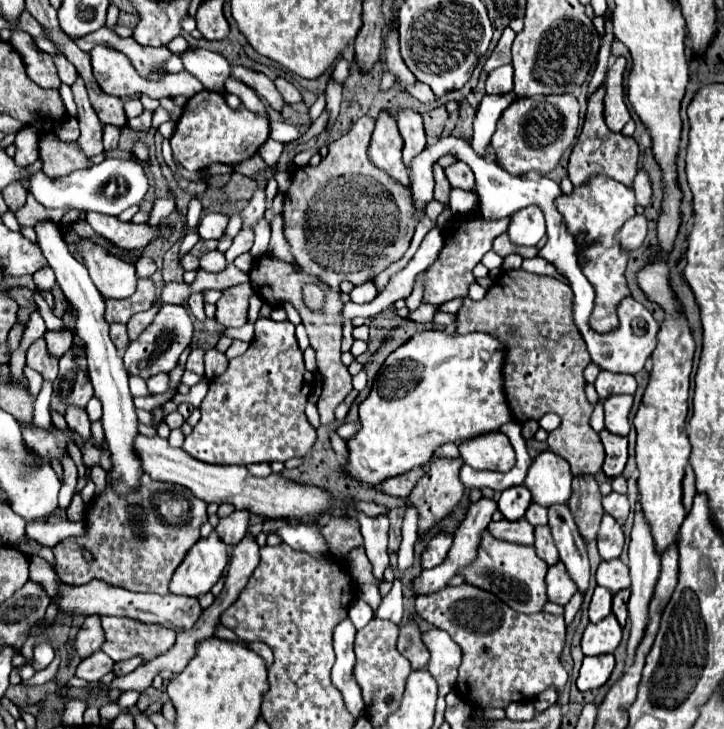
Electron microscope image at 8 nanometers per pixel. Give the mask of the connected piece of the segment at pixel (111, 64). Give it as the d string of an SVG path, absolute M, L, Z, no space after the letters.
M94 47L90 51L90 57L94 77L104 93L120 99L130 97L134 93L156 95L156 85L142 79L124 53L112 51L108 47Z

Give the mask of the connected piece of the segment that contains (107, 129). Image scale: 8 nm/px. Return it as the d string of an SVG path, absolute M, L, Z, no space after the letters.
M104 125L104 151L114 151L118 147L118 139L120 139L120 131L122 127L116 125Z

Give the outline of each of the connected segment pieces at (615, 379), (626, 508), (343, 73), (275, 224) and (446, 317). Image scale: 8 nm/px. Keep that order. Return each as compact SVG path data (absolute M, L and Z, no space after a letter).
M600 371L598 379L594 381L594 387L600 395L600 399L608 399L618 393L636 393L636 379L632 375L620 375L612 371Z
M612 491L608 497L602 499L602 505L604 505L604 511L608 515L612 515L620 525L624 525L624 521L630 515L630 505L628 505L628 497L626 495L620 495L620 493Z
M342 57L342 59L336 63L336 67L334 67L332 79L334 79L336 83L344 83L346 77L348 77L348 57Z
M276 216L271 223L271 239L268 251L281 260L293 262L294 258L289 248L290 246L284 236L283 218Z
M438 312L433 319L435 324L440 324L445 326L445 333L452 335L456 332L456 314L450 314L445 312Z

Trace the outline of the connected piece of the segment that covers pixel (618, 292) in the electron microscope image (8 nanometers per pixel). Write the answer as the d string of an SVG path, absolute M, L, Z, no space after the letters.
M598 175L590 179L588 185L574 189L572 195L562 195L558 199L558 211L564 215L564 221L572 233L586 231L588 239L586 243L594 243L590 249L582 251L580 257L586 257L588 263L582 267L584 275L596 289L596 307L590 317L590 327L598 333L608 333L616 327L616 303L630 295L624 279L624 269L626 269L626 253L620 249L616 241L616 233L634 215L634 191L626 185L620 185L618 181L612 181L604 175Z

